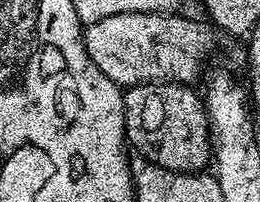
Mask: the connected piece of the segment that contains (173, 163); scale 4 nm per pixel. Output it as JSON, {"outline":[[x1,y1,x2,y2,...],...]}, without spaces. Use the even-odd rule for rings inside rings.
{"outline":[[133,84,124,92,124,135,149,165,193,174,209,167,213,155,208,109,192,90,182,84]]}

